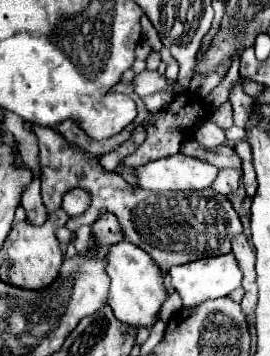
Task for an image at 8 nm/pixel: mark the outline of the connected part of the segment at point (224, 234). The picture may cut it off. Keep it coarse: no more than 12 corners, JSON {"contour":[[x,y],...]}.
{"contour":[[30,126],[42,200],[68,186],[112,212],[168,272],[232,252],[238,214],[212,188],[148,192],[56,130]]}

